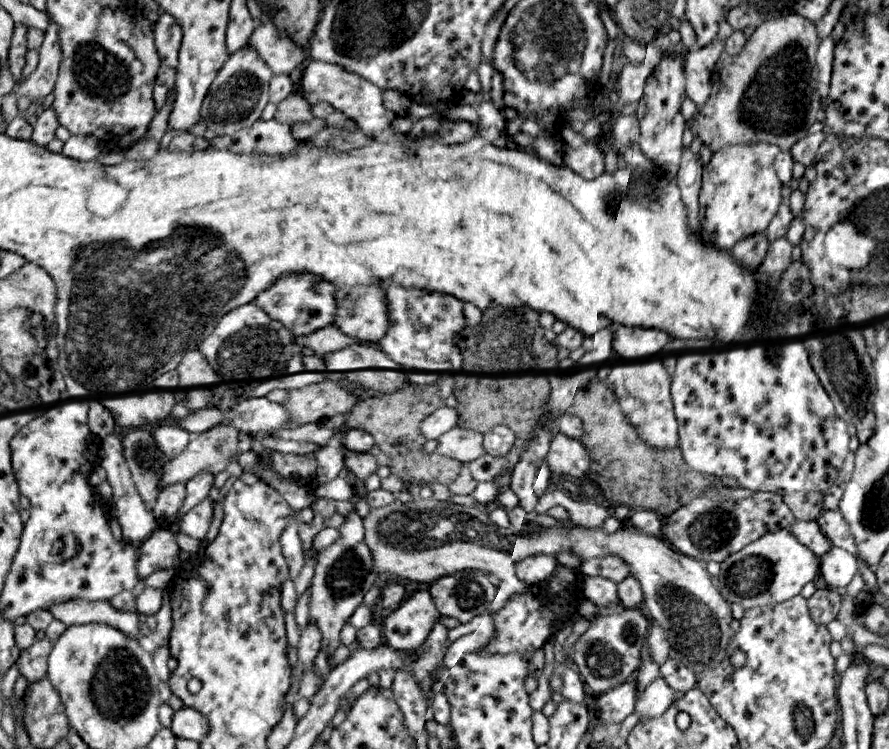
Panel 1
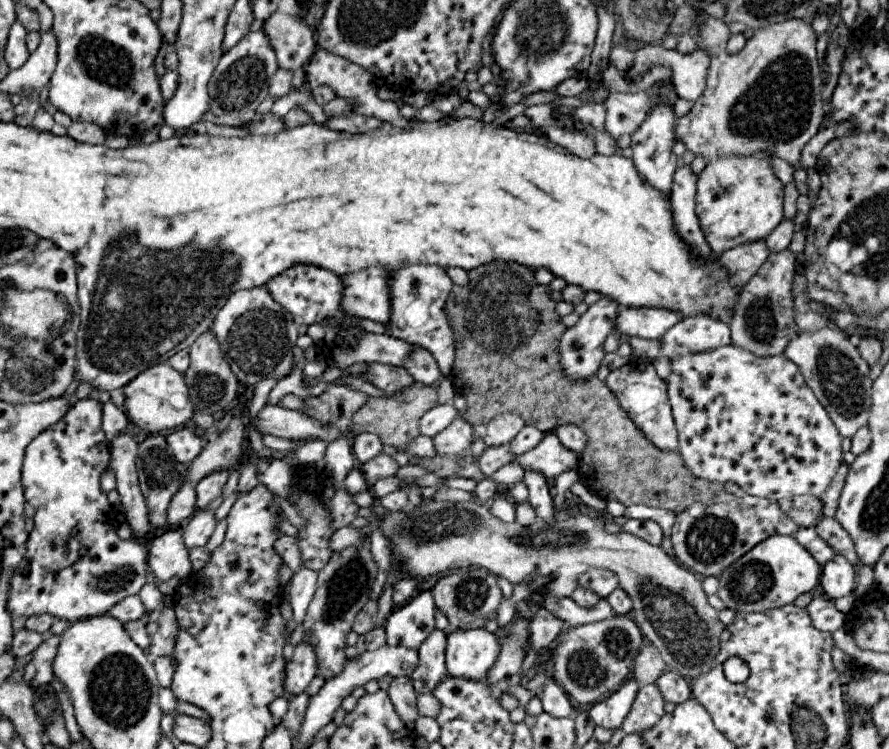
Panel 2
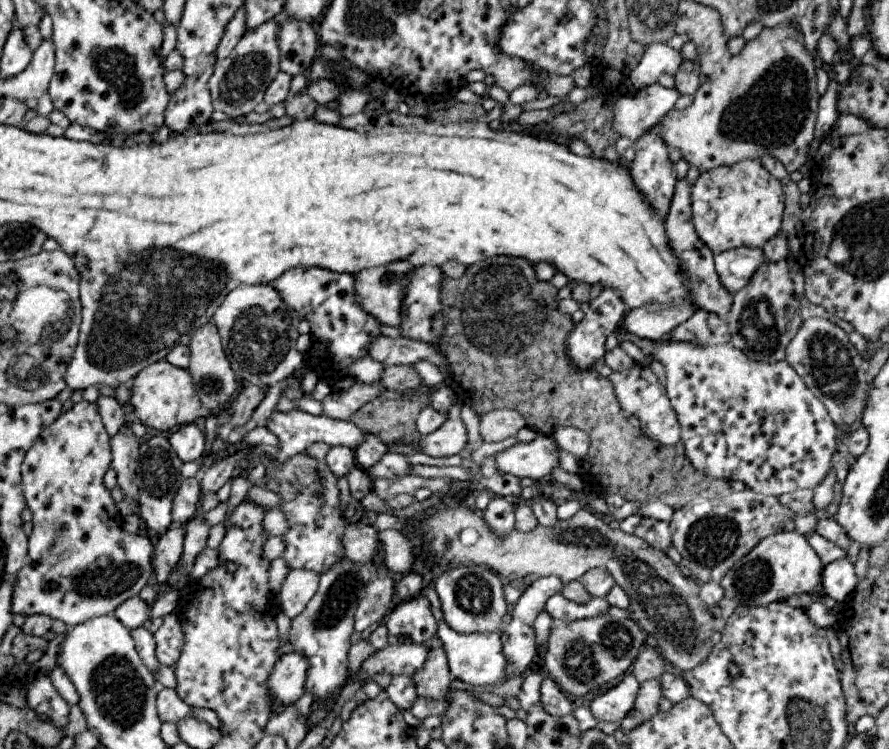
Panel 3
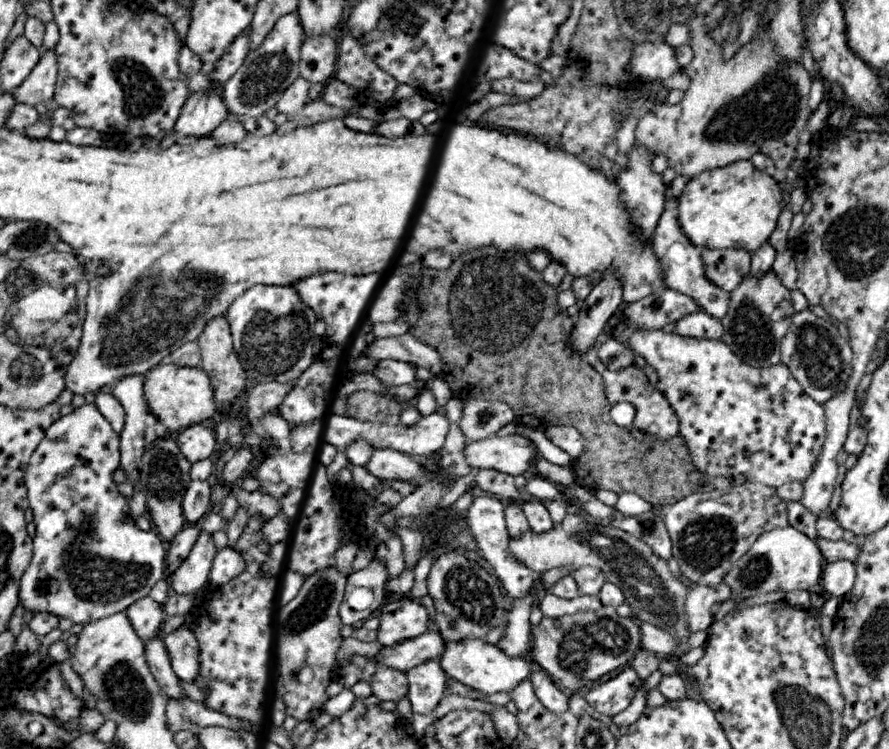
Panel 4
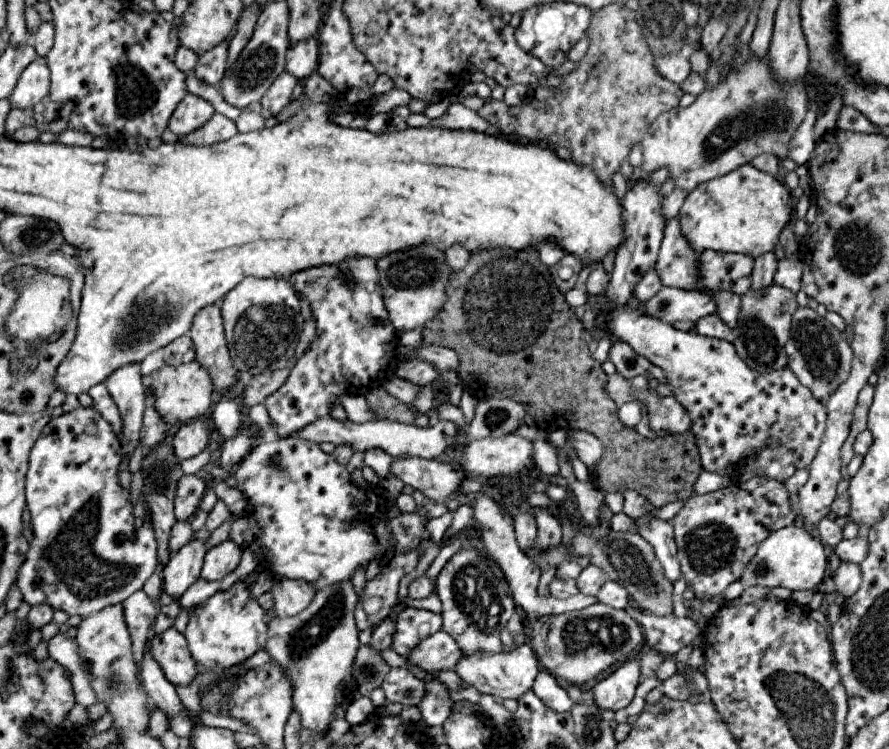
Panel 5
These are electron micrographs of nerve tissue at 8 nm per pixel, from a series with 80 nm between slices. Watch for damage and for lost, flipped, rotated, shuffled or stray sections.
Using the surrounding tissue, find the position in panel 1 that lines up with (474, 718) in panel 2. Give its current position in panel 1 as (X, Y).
(488, 699)

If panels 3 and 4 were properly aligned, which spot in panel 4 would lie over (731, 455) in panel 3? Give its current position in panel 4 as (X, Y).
(726, 453)

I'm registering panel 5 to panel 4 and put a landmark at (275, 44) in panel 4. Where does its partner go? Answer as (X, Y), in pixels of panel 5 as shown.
(261, 40)

